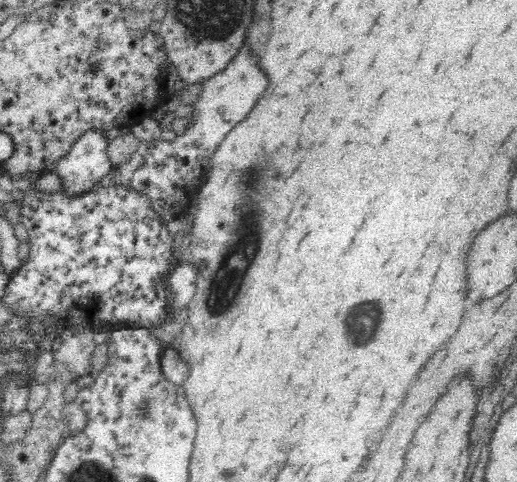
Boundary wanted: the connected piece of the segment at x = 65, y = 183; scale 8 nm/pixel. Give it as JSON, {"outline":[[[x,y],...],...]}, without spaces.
{"outline":[[[90,130],[83,133],[70,151],[63,155],[50,167],[49,171],[58,174],[62,179],[62,188],[60,193],[68,198],[77,198],[93,192],[96,188],[102,188],[112,171],[112,163],[106,154],[107,133],[101,133],[98,130]]]}

